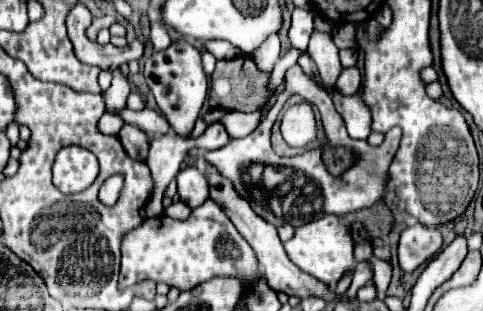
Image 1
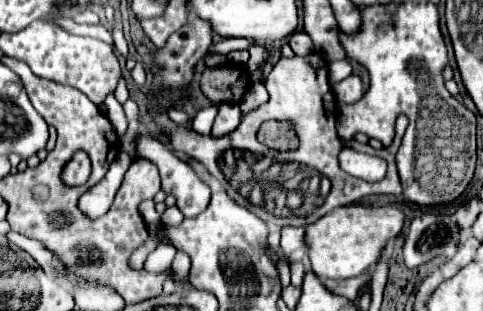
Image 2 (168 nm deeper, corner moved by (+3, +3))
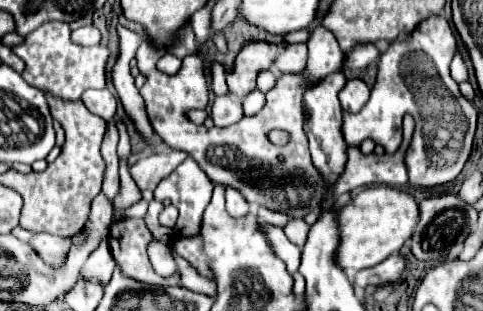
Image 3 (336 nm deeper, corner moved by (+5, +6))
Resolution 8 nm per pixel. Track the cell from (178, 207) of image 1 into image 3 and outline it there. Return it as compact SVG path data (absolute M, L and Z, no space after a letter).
M167 205L163 211L161 211L161 215L159 215L159 223L163 225L163 227L173 227L175 225L175 221L177 221L177 209L173 207L173 205Z

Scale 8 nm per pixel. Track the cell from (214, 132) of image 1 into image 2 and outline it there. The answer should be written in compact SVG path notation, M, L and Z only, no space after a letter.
M219 104L219 112L217 112L217 118L215 118L215 124L213 124L213 136L225 136L229 132L233 132L239 122L241 122L241 108L239 104Z

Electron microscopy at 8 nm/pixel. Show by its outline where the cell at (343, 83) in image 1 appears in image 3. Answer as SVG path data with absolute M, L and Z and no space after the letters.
M349 79L339 93L339 99L345 111L357 113L369 99L369 87L361 79Z

